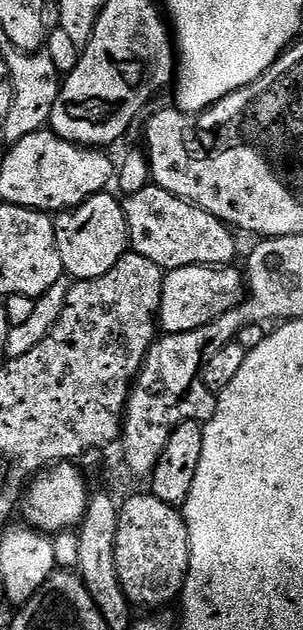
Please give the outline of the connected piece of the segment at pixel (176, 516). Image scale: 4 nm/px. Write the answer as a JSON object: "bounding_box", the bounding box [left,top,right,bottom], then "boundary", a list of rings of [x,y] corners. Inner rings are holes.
{"bounding_box":[114,494,190,609],"boundary":[[[151,494],[132,496],[119,509],[118,542],[114,542],[118,582],[122,582],[122,590],[134,606],[163,609],[163,604],[183,593],[190,566],[190,538],[181,509]]]}

